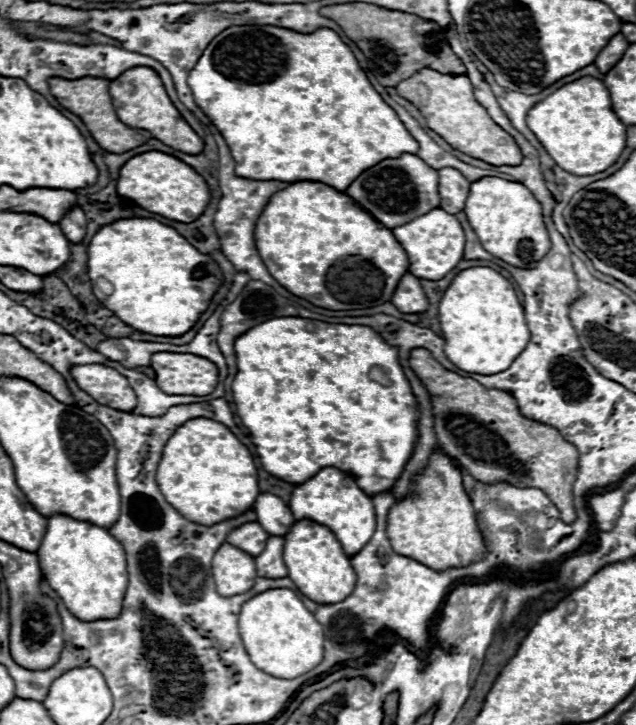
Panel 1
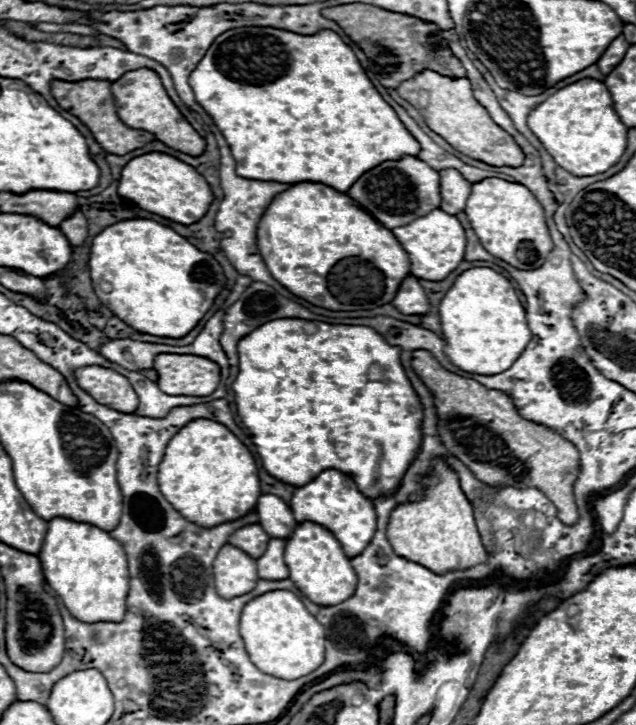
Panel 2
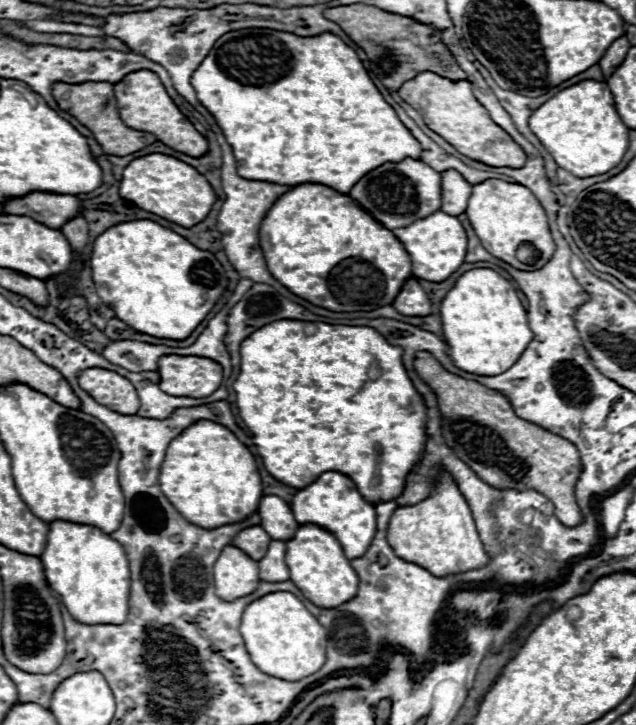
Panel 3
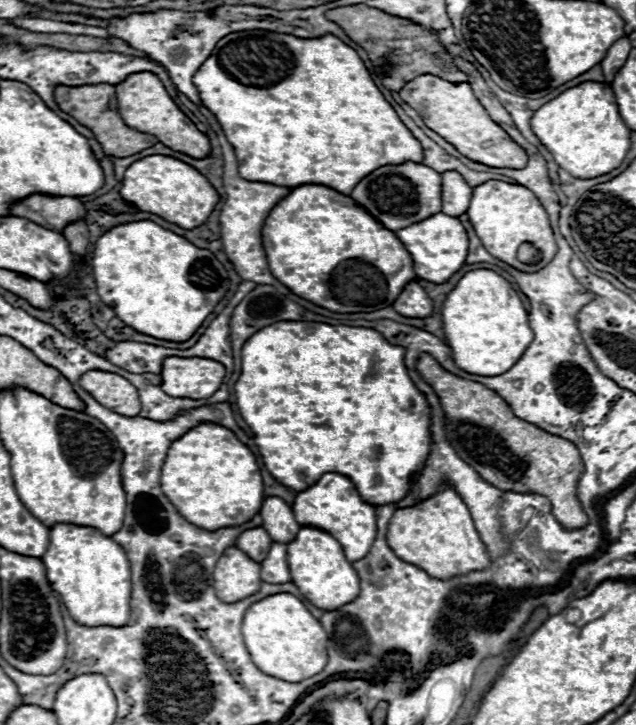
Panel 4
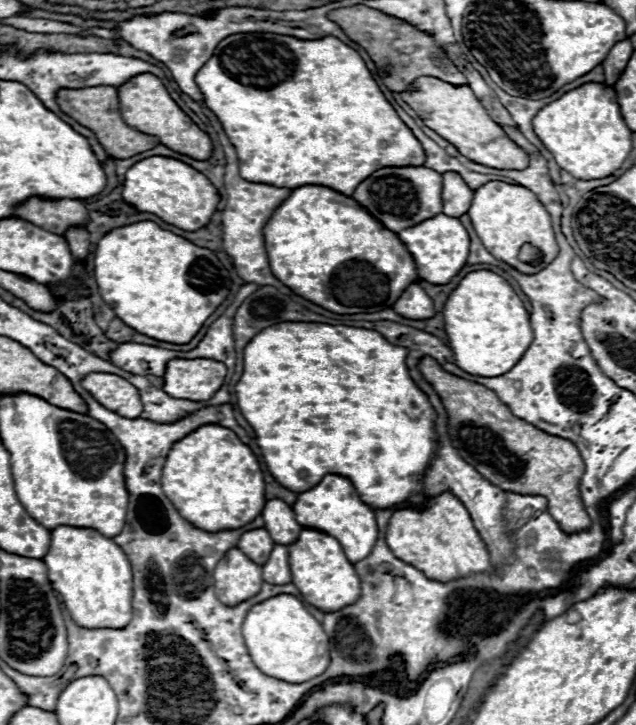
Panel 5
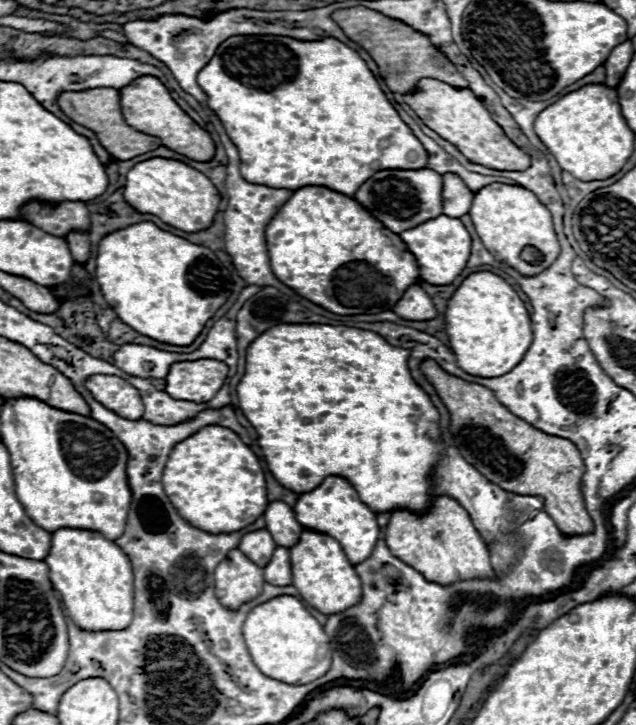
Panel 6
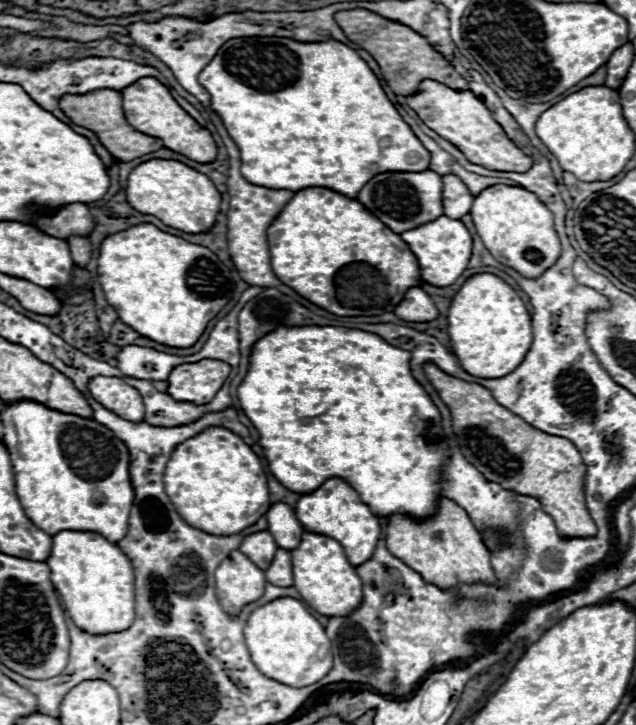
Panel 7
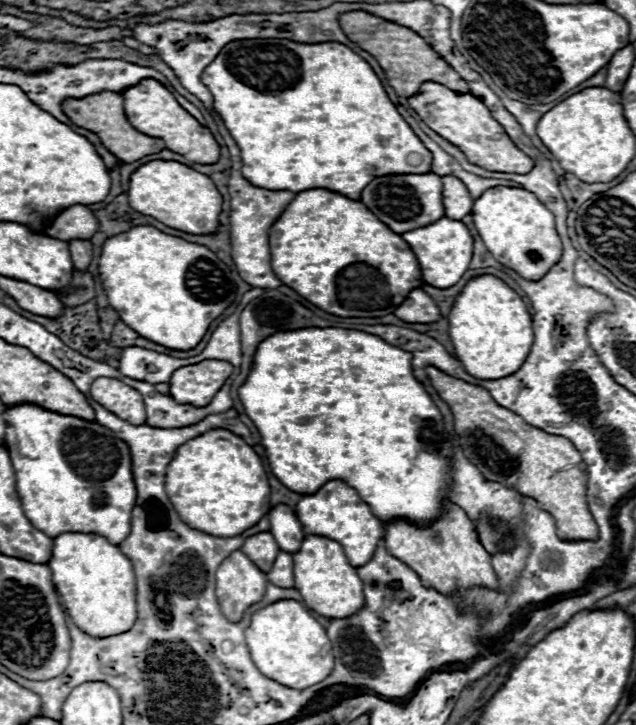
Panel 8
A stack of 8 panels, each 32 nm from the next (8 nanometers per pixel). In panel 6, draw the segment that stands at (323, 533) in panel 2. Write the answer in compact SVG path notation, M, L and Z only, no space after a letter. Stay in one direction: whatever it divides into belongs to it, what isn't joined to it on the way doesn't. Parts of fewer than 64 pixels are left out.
M304 530L300 534L300 542L290 548L292 562L292 584L298 588L300 596L322 614L340 614L350 606L356 606L362 598L362 582L348 562L338 540L318 534L312 530Z

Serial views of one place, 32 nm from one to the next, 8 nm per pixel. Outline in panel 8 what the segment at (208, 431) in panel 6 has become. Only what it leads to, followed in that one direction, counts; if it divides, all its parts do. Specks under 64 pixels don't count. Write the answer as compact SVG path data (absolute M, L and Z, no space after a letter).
M210 430L178 448L166 470L166 494L182 522L224 538L242 534L270 512L270 484L260 456L226 430Z

